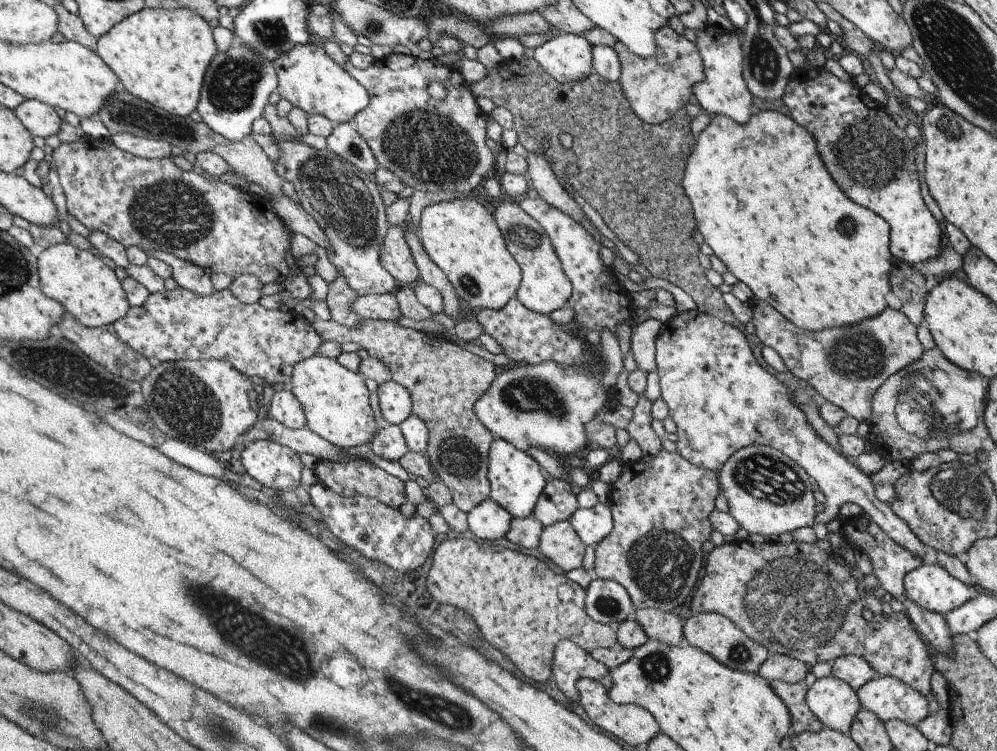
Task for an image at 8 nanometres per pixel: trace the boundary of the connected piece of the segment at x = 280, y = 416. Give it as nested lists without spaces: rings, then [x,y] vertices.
[[[276,391],[270,402],[270,416],[291,429],[301,429],[307,424],[306,412],[293,391]]]

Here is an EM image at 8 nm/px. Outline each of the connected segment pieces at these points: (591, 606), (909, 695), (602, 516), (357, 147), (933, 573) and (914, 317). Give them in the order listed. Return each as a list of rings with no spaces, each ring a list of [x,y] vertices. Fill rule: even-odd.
[[[610,579],[593,580],[586,589],[584,604],[590,618],[603,625],[615,627],[634,615],[629,592]]]
[[[877,676],[857,690],[861,708],[877,714],[881,721],[900,719],[911,725],[928,716],[928,697],[891,676]]]
[[[609,502],[599,503],[590,508],[578,507],[571,516],[573,529],[585,545],[597,545],[613,529],[613,516]]]
[[[337,123],[326,140],[328,149],[348,159],[367,175],[374,173],[380,165],[368,143],[349,123]]]
[[[923,563],[908,572],[903,583],[910,601],[941,615],[962,606],[981,591],[954,578],[938,564]]]
[[[898,259],[893,261],[889,272],[891,291],[902,300],[900,310],[914,326],[922,325],[925,300],[929,293],[926,289],[925,276],[912,265]]]

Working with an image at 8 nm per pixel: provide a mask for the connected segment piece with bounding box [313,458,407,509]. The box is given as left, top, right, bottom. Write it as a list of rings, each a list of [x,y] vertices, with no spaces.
[[[350,458],[350,460],[343,461],[342,463],[318,460],[315,462],[313,470],[318,480],[325,487],[328,487],[340,496],[353,497],[364,495],[376,498],[377,501],[383,502],[386,506],[391,506],[395,509],[407,502],[404,482],[398,479],[398,477],[386,473],[386,471],[366,459]]]

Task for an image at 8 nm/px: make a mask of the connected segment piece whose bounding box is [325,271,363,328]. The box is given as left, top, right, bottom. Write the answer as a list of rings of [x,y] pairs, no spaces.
[[[342,271],[337,272],[334,281],[328,283],[325,300],[331,312],[331,318],[348,328],[357,327],[363,318],[353,309],[354,302],[360,295],[348,286]]]

